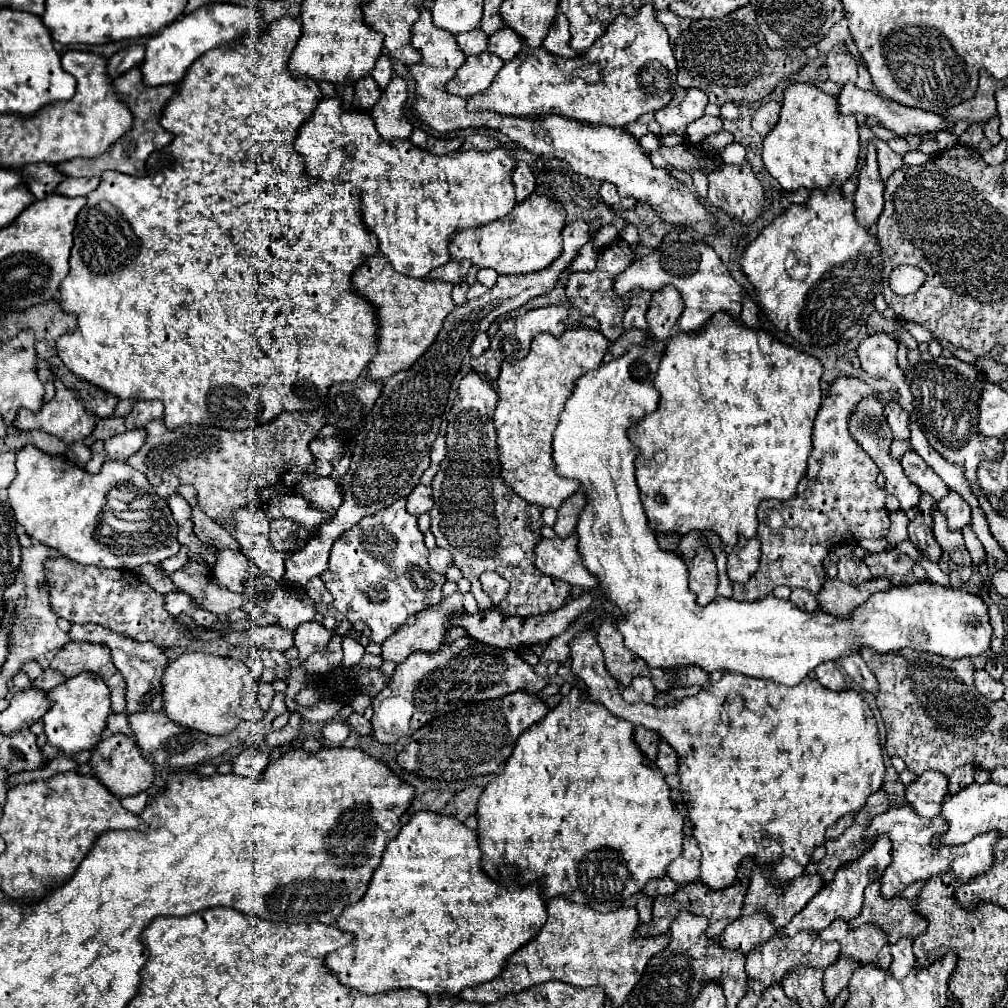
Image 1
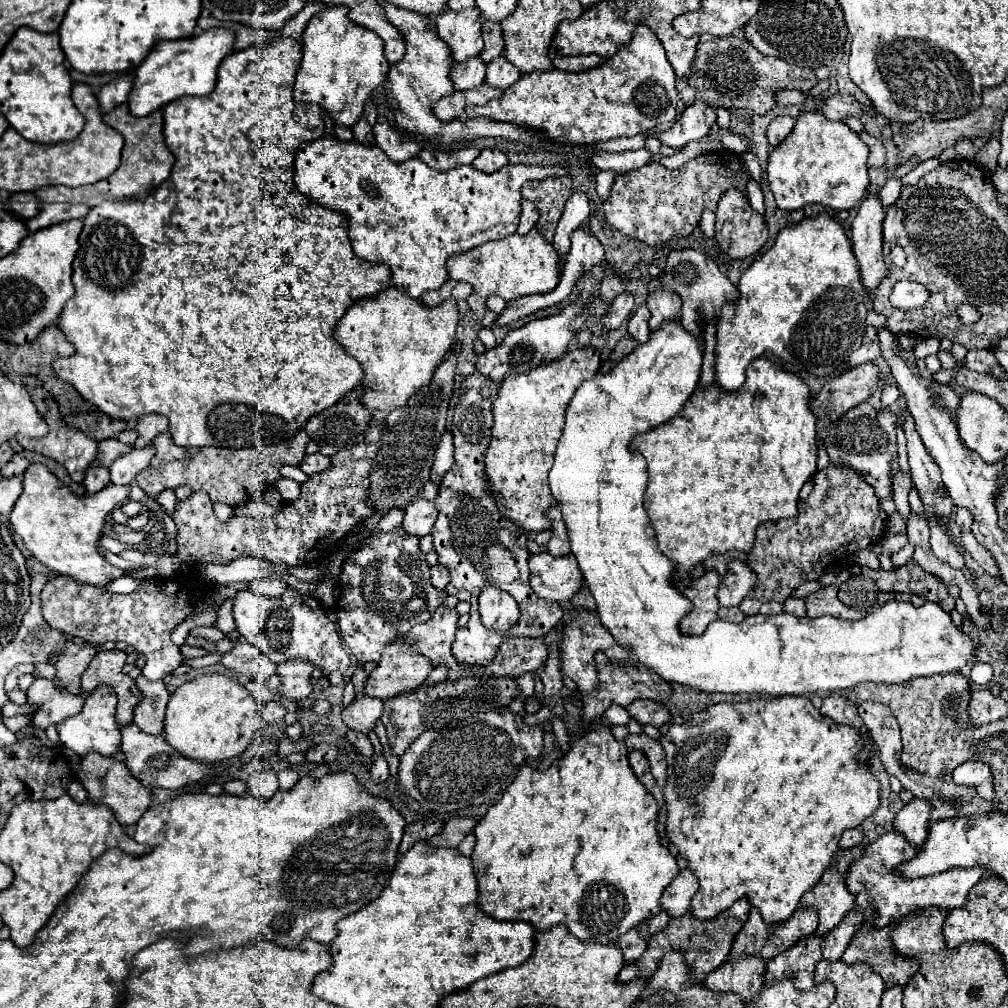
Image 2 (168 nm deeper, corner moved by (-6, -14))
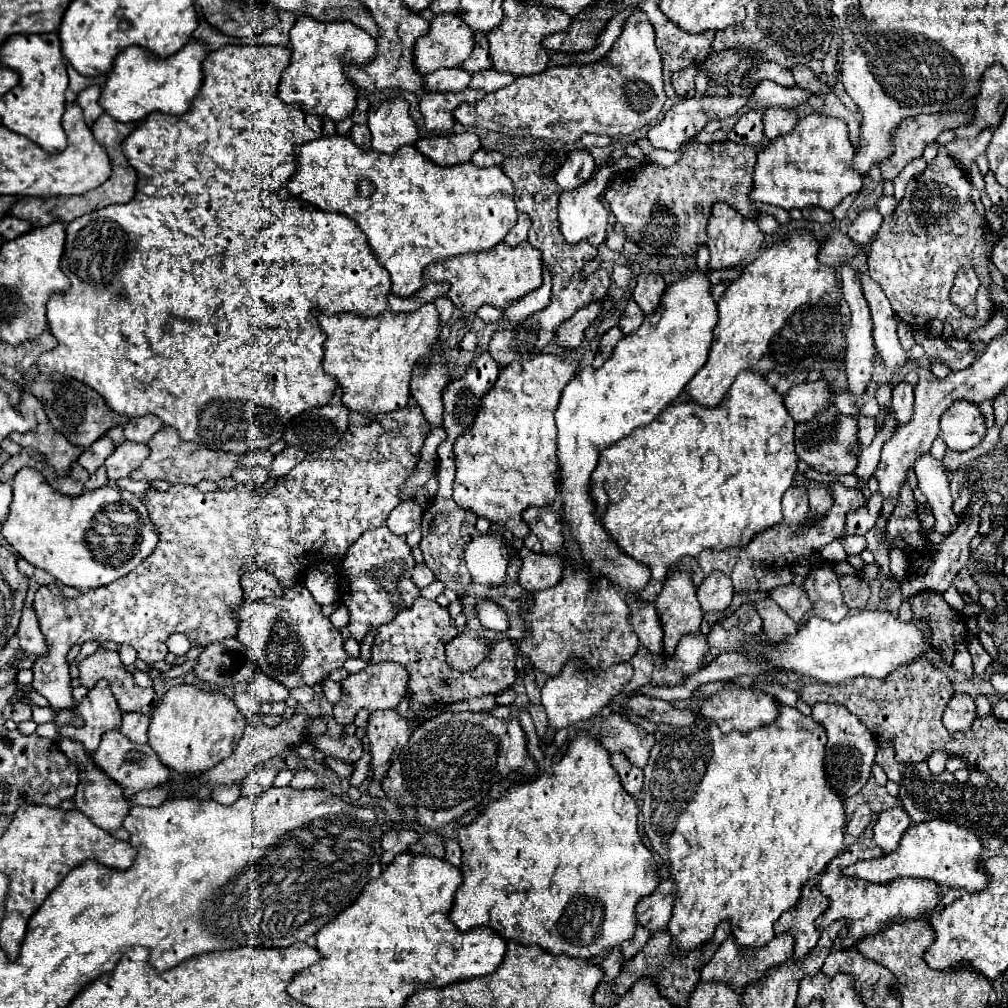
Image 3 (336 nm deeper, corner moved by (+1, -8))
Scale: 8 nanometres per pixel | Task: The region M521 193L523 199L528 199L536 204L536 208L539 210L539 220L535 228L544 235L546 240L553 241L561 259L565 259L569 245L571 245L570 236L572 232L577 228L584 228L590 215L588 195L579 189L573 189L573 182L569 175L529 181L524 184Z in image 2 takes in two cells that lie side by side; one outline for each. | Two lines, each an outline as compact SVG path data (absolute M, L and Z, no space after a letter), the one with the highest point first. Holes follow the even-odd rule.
M569 175L532 180L521 189L523 199L536 204L539 210L539 220L535 228L546 240L553 241L560 217L572 192L573 182Z
M573 189L553 238L554 247L558 250L558 254L560 254L562 260L568 254L572 232L577 230L577 228L584 228L589 215L590 203L588 195L579 191L579 189Z

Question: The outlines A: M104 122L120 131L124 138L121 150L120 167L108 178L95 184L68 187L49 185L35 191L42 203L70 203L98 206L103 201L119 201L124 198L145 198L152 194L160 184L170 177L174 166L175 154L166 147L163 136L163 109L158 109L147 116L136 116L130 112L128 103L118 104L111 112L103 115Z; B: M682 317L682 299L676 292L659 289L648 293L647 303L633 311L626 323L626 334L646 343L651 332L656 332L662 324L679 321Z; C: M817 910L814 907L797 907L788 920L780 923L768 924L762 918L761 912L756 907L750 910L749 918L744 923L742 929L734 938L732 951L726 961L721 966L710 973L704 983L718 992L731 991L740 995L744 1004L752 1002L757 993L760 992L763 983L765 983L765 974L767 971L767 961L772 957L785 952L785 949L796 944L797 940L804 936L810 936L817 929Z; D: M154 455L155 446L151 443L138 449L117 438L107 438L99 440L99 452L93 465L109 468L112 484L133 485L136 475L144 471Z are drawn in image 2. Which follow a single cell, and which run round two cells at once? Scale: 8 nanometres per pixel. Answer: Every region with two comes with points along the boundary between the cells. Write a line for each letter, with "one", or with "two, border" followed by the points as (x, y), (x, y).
A: one
B: two, border (647, 303), (650, 312), (647, 324), (651, 331)
C: two, border (729, 957), (734, 958), (741, 954), (753, 953), (758, 954), (766, 961)
D: two, border (134, 446), (129, 452), (120, 455), (109, 467)

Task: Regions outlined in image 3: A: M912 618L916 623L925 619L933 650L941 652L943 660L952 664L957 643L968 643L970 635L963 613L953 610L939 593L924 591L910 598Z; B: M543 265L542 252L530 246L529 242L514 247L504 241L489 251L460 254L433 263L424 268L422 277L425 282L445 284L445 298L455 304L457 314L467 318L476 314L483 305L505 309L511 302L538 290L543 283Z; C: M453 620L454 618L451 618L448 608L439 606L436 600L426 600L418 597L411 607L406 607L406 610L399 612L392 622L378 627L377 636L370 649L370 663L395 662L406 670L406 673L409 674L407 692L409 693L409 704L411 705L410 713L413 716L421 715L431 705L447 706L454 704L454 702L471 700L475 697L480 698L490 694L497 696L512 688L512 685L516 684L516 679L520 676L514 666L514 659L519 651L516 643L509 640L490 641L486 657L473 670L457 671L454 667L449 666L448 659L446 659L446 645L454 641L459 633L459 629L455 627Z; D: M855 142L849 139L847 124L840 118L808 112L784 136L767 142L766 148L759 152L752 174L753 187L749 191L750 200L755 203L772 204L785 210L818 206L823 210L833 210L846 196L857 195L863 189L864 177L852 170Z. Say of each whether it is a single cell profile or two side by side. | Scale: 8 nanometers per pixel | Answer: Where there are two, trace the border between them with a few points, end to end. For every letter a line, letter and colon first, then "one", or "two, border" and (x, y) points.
A: one
B: one
C: one
D: one

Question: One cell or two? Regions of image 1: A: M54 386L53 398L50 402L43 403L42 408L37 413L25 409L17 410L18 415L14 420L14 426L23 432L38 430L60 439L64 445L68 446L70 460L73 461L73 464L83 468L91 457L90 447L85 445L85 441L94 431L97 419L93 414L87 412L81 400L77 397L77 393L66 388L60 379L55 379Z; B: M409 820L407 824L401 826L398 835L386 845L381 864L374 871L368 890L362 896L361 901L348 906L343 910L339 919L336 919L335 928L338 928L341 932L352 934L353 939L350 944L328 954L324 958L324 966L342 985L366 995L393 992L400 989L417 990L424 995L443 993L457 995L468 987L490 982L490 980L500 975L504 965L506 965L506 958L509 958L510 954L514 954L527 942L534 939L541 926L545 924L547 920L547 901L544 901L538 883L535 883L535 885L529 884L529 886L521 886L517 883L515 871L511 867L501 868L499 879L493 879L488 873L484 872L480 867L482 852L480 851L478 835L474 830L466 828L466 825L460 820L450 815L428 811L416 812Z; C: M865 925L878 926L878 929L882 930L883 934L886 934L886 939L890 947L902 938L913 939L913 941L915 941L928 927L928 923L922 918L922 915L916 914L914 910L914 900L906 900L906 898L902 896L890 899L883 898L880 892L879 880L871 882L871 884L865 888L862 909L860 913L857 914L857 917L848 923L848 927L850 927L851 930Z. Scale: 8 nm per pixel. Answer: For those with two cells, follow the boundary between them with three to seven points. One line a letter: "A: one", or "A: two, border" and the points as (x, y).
A: one
B: one
C: one

